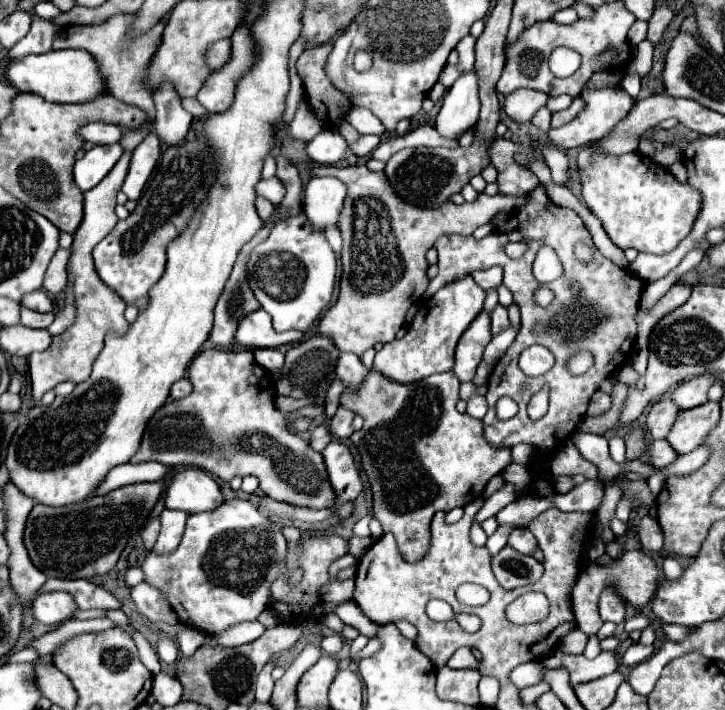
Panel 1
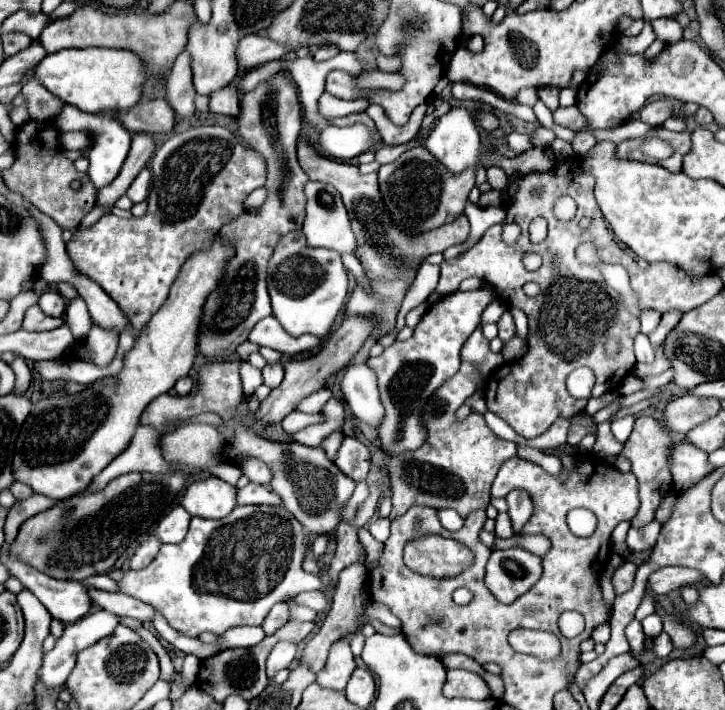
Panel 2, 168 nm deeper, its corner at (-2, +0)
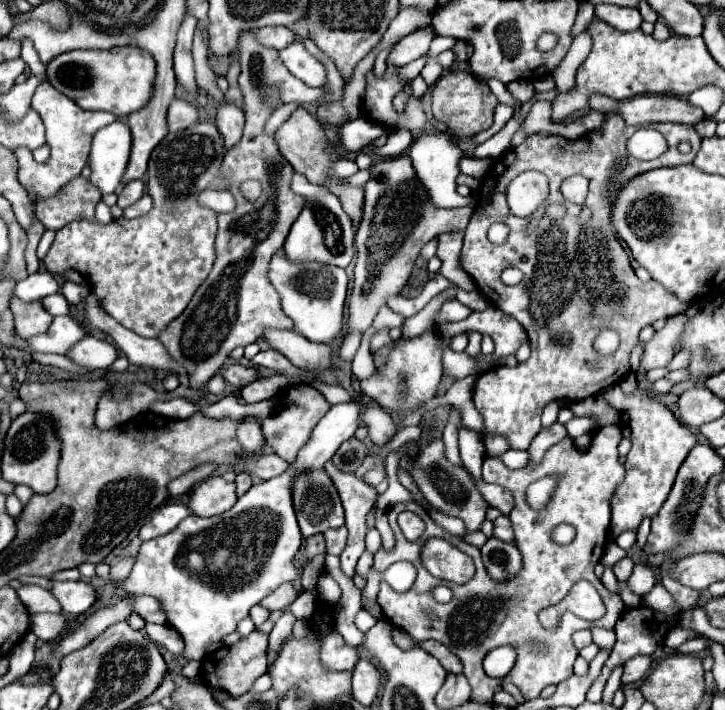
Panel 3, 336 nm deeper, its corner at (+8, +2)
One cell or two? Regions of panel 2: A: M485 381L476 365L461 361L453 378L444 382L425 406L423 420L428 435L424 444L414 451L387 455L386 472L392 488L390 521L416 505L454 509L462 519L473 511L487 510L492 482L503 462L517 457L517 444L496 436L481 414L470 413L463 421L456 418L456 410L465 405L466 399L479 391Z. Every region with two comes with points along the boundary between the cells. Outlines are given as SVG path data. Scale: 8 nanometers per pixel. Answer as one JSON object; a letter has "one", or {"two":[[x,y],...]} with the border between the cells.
{"A":"one"}

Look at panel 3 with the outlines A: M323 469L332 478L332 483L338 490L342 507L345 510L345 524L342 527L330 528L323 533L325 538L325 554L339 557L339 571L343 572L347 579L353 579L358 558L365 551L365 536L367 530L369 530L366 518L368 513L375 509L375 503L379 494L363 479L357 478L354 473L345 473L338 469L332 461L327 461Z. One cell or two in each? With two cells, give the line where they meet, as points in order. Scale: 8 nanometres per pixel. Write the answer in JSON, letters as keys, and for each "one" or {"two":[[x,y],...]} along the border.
{"A":{"two":[[344,525],[347,534],[345,545],[339,556]]}}

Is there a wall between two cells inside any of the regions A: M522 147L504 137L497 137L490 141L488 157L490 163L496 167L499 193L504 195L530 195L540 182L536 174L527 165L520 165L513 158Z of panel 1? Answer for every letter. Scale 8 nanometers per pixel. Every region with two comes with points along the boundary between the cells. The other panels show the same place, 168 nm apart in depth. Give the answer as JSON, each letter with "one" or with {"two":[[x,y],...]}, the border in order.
{"A":"one"}

